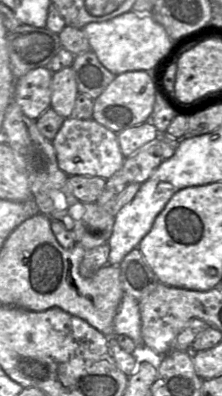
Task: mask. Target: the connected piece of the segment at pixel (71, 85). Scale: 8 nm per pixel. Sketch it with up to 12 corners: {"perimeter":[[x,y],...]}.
{"perimeter":[[70,66],[52,73],[50,108],[72,117],[79,94]]}

